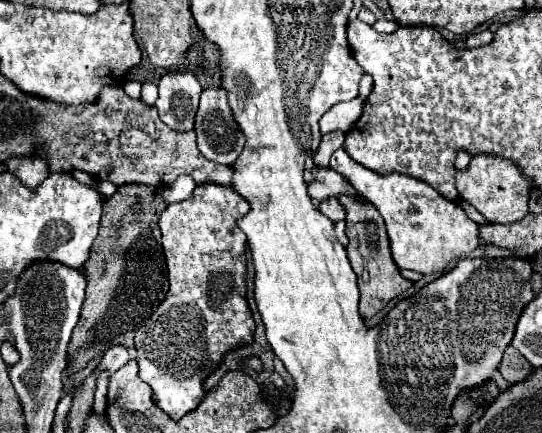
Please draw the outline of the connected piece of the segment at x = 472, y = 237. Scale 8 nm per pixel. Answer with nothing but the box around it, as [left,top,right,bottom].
[330,149,478,275]

